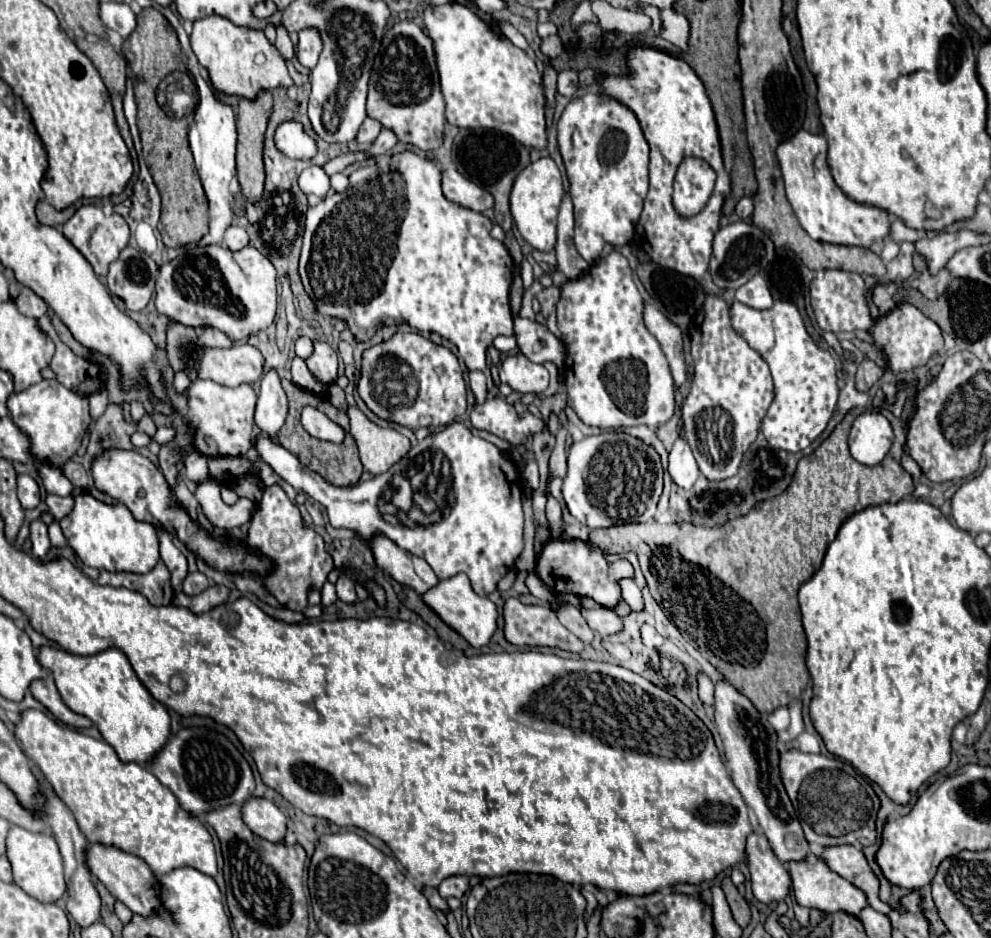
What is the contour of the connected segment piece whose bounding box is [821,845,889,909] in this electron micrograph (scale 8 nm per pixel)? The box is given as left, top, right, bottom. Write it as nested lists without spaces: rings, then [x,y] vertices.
[[[859,845],[825,847],[821,857],[835,873],[851,881],[861,891],[865,891],[869,897],[869,905],[873,909],[889,909],[885,903],[879,901],[879,879],[869,867],[865,853],[861,851]]]

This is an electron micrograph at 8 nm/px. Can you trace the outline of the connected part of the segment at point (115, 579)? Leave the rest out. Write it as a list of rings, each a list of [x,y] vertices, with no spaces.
[[[159,561],[155,565],[155,569],[151,569],[145,575],[101,571],[97,583],[137,591],[137,593],[145,595],[151,605],[157,605],[157,607],[169,605],[171,599],[173,599],[173,589],[171,589],[171,581],[169,581],[169,569],[165,567],[163,561]]]

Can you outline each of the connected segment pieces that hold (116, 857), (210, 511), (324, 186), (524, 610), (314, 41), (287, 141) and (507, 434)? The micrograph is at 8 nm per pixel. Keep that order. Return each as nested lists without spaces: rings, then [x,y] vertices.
[[[89,843],[85,849],[85,865],[109,889],[109,893],[121,903],[125,903],[133,913],[151,915],[153,909],[159,907],[159,881],[151,873],[149,865],[137,855],[121,851],[119,847],[113,845]]]
[[[215,479],[199,483],[195,497],[201,505],[203,515],[213,527],[233,529],[251,521],[251,511],[255,505],[249,499],[239,499],[235,505],[225,505],[221,499],[219,483]]]
[[[317,165],[313,167],[307,167],[301,171],[299,175],[299,189],[305,193],[305,195],[319,195],[319,197],[325,197],[327,191],[329,191],[329,177],[325,175],[325,171]]]
[[[507,599],[505,603],[505,637],[509,643],[517,647],[559,647],[571,653],[583,651],[583,641],[577,639],[571,631],[567,631],[555,611],[547,607],[537,607],[537,605],[523,605],[519,599]]]
[[[305,29],[299,33],[297,59],[305,69],[313,69],[317,65],[321,49],[323,49],[323,43],[321,43],[321,37],[315,29]]]
[[[285,119],[277,129],[275,129],[275,147],[281,155],[299,161],[299,159],[309,159],[317,151],[317,141],[313,133],[307,133],[303,123],[295,119]]]
[[[493,397],[493,399],[487,399],[485,403],[477,403],[477,405],[473,407],[473,411],[471,411],[471,425],[473,425],[475,429],[485,429],[485,431],[495,433],[495,435],[501,437],[501,439],[507,439],[511,445],[519,445],[531,431],[533,431],[533,435],[535,435],[535,433],[543,431],[543,427],[545,427],[545,423],[543,423],[539,417],[533,415],[533,423],[531,423],[531,421],[519,417],[517,411],[515,411],[515,407],[509,405],[505,399],[495,399],[495,397]]]

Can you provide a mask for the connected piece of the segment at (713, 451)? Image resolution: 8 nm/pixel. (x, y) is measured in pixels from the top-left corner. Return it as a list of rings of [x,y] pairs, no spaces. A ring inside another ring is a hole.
[[[709,295],[701,313],[703,313],[701,321],[693,321],[689,329],[695,373],[693,373],[691,391],[683,403],[683,425],[685,425],[685,439],[693,449],[699,471],[709,481],[723,481],[737,475],[741,457],[749,449],[749,445],[757,439],[759,425],[769,405],[773,403],[775,391],[773,391],[773,379],[771,379],[767,361],[755,349],[751,349],[743,337],[739,337],[733,331],[727,303],[715,295]]]

